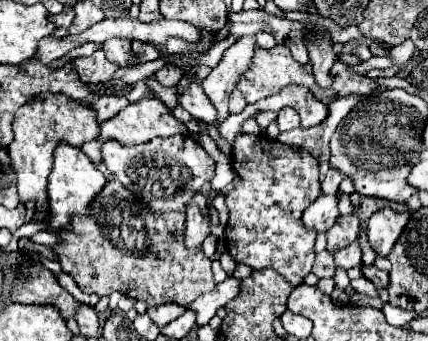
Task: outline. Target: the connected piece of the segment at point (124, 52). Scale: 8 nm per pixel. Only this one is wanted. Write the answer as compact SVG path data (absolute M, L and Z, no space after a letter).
M113 38L113 40L103 42L101 48L103 48L107 60L111 60L111 62L123 66L123 68L129 68L131 64L125 64L125 60L129 60L129 52L131 52L131 48L129 48L129 44L125 46L123 42L125 42L125 40L115 40L115 38Z

